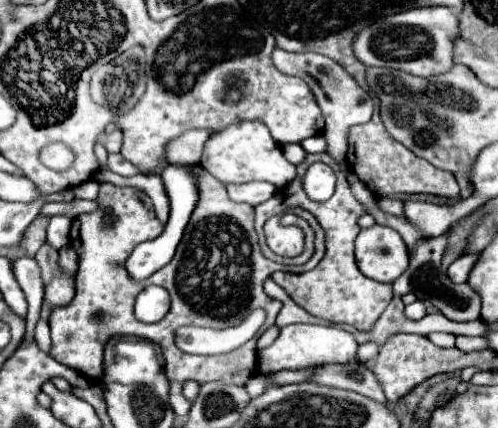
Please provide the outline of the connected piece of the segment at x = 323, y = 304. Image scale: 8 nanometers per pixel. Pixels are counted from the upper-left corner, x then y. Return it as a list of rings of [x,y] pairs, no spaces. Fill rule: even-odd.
[[[308,154],[306,160],[298,166],[298,178],[290,184],[284,186],[282,190],[276,190],[276,194],[258,204],[256,210],[256,230],[258,234],[262,234],[262,224],[274,216],[274,214],[282,214],[284,210],[288,210],[290,206],[302,206],[306,210],[310,210],[314,216],[318,216],[318,222],[326,232],[326,254],[320,260],[320,264],[312,270],[312,272],[304,272],[304,274],[288,274],[288,272],[274,272],[272,280],[286,290],[286,294],[298,304],[302,306],[306,312],[324,318],[332,324],[350,324],[362,332],[370,330],[374,326],[374,322],[380,318],[380,314],[386,310],[386,306],[392,300],[392,284],[382,284],[376,280],[366,278],[354,260],[354,240],[360,232],[358,226],[358,218],[362,214],[366,214],[366,208],[362,206],[362,202],[356,200],[356,196],[350,190],[350,184],[346,180],[346,174],[342,172],[342,166],[338,162],[334,162],[334,158],[330,158],[330,154]],[[314,162],[326,162],[328,166],[332,166],[338,182],[336,182],[336,192],[330,200],[326,202],[314,202],[306,196],[306,192],[302,190],[302,178],[308,170],[310,164]]]

